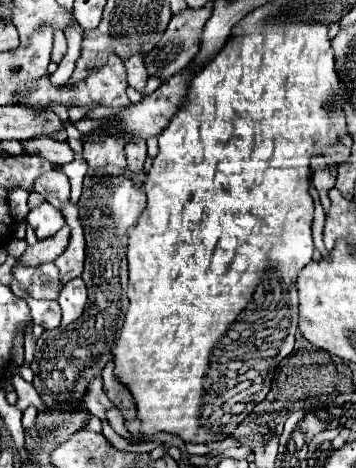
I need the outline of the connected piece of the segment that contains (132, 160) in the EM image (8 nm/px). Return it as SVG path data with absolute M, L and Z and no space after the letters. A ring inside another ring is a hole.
M143 140L129 142L125 144L125 158L127 158L127 168L133 172L141 172L145 158L147 158L147 146Z

